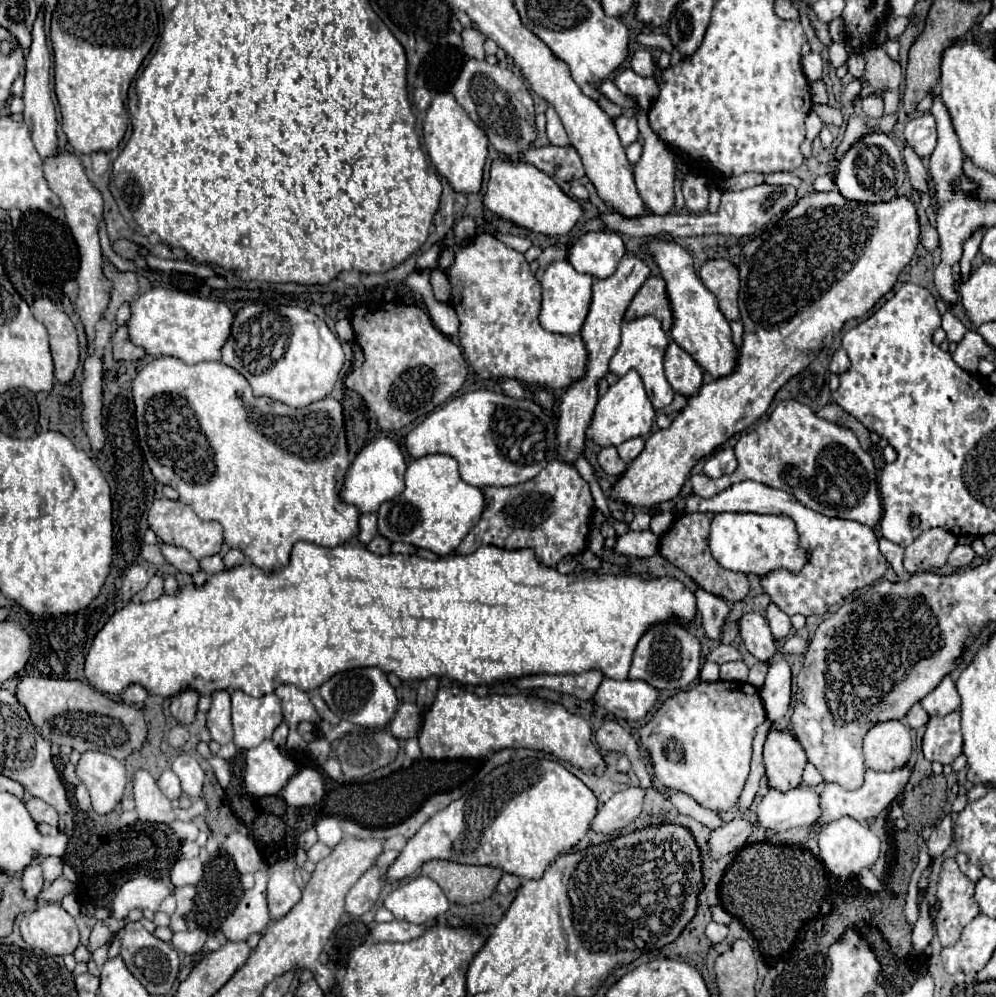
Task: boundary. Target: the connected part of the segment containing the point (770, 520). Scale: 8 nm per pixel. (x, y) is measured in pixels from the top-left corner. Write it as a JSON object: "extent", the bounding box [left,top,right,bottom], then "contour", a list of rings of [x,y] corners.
{"extent":[709,513,809,577],"contour":[[[717,513],[711,521],[711,535],[709,535],[709,545],[711,545],[711,553],[717,559],[717,563],[723,569],[729,571],[737,571],[737,573],[747,573],[747,575],[757,575],[757,577],[765,577],[773,571],[789,571],[789,573],[797,573],[801,571],[801,567],[805,567],[805,563],[809,561],[809,555],[805,551],[805,547],[801,547],[799,539],[797,539],[797,529],[793,519],[789,519],[787,515],[759,515],[759,513]]]}

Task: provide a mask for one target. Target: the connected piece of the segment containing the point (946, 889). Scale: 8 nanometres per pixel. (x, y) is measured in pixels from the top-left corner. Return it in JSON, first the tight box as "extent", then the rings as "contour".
{"extent":[935,859,979,945],"contour":[[[945,859],[939,883],[937,883],[937,911],[935,911],[935,927],[941,939],[941,945],[953,945],[963,927],[979,915],[979,905],[973,897],[973,881],[965,877],[955,859]]]}

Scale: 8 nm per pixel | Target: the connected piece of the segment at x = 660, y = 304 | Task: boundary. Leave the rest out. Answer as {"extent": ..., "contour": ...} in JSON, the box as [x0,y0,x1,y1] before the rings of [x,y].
{"extent":[625,277,673,333],"contour":[[[649,277],[643,283],[643,287],[637,291],[631,305],[627,307],[625,321],[633,321],[641,315],[653,315],[655,319],[661,319],[661,327],[665,327],[665,333],[669,333],[673,317],[665,295],[665,281],[661,277]]]}

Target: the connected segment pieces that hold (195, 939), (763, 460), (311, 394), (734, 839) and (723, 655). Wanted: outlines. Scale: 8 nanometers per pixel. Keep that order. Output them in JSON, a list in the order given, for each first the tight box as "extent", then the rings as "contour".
[{"extent":[171,929,207,953],"contour":[[[193,929],[193,931],[183,931],[183,933],[175,933],[171,943],[175,949],[181,949],[185,953],[197,953],[201,949],[201,945],[207,939],[207,931],[205,929]]]},{"extent":[693,401,881,527],"contour":[[[781,401],[773,413],[761,423],[753,425],[745,435],[735,445],[735,457],[737,457],[737,469],[731,475],[723,475],[719,479],[709,479],[703,473],[693,475],[693,493],[699,497],[713,497],[721,493],[723,489],[731,487],[733,483],[741,481],[757,481],[763,485],[769,485],[773,489],[781,489],[791,493],[801,505],[827,515],[827,517],[837,517],[837,519],[851,519],[857,523],[863,523],[867,527],[873,527],[881,519],[881,499],[879,499],[879,489],[877,489],[877,475],[873,467],[873,459],[867,451],[859,447],[859,441],[853,431],[839,427],[831,421],[825,421],[817,417],[807,405],[797,403],[797,401]]]},{"extent":[221,305,343,409],"contour":[[[285,305],[243,307],[235,313],[233,331],[221,349],[221,363],[239,371],[257,397],[269,397],[295,409],[327,397],[339,379],[343,361],[341,343],[323,319],[301,307]]]},{"extent":[709,815,755,857],"contour":[[[739,815],[737,819],[729,821],[725,827],[715,829],[709,837],[713,855],[719,857],[719,855],[725,855],[727,851],[743,847],[749,841],[749,835],[751,835],[753,827],[755,825],[745,815]]]},{"extent":[707,645,743,665],"contour":[[[719,645],[717,649],[713,649],[713,651],[709,653],[707,659],[723,665],[723,663],[727,663],[727,661],[741,661],[741,659],[743,659],[743,653],[741,653],[739,649],[735,649],[733,645]]]}]

